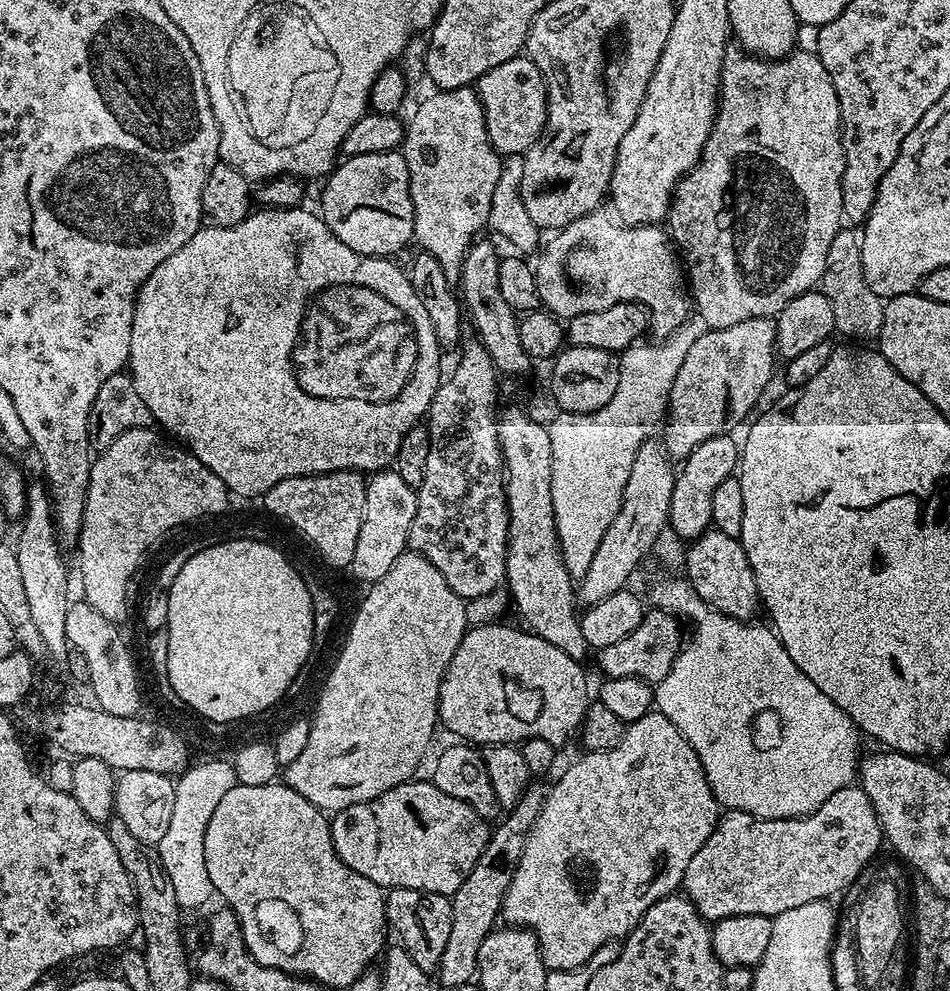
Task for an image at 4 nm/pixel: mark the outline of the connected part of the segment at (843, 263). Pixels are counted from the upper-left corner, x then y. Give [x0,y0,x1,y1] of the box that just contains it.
[819,226,885,342]

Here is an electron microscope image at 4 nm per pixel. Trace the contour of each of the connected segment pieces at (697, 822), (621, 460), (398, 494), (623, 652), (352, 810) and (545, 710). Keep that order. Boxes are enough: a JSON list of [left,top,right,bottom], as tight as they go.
[[502,710,722,970],[547,318,705,578],[350,470,416,586],[595,607,682,685],[329,778,490,898],[438,622,588,749]]

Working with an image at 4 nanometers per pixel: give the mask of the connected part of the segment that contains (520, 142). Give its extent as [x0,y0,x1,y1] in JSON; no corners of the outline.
[475,54,548,156]

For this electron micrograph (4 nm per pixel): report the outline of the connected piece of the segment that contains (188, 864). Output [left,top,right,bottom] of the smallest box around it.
[158,759,236,909]

